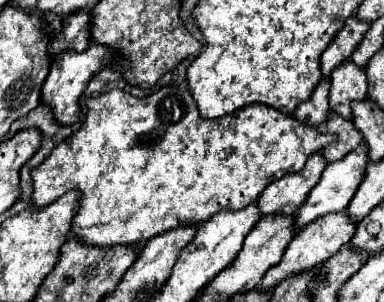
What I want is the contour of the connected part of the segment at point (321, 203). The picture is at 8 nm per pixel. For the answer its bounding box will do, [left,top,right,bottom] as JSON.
[293,143,367,233]

